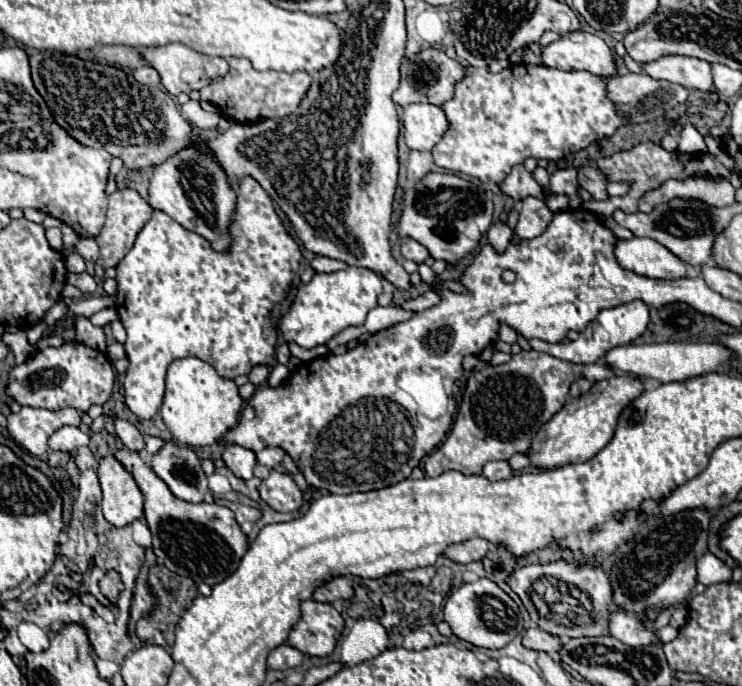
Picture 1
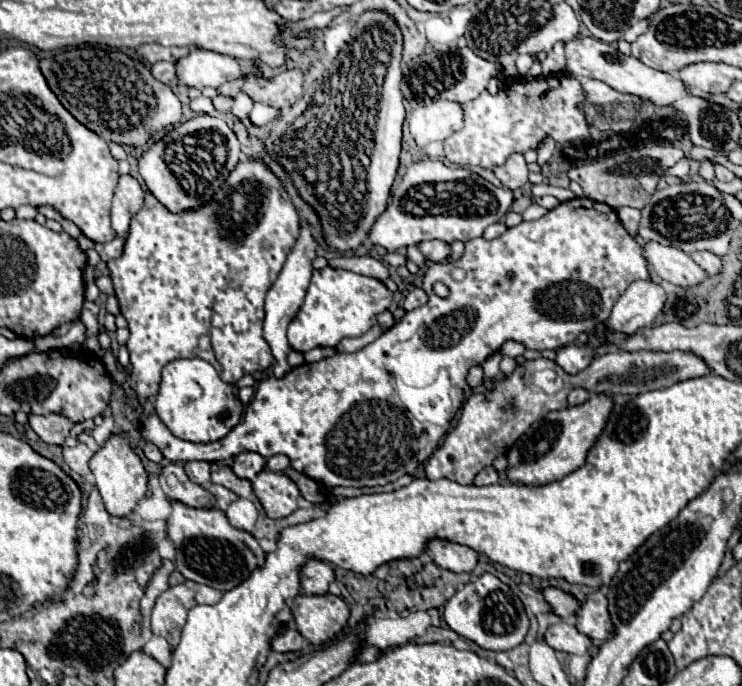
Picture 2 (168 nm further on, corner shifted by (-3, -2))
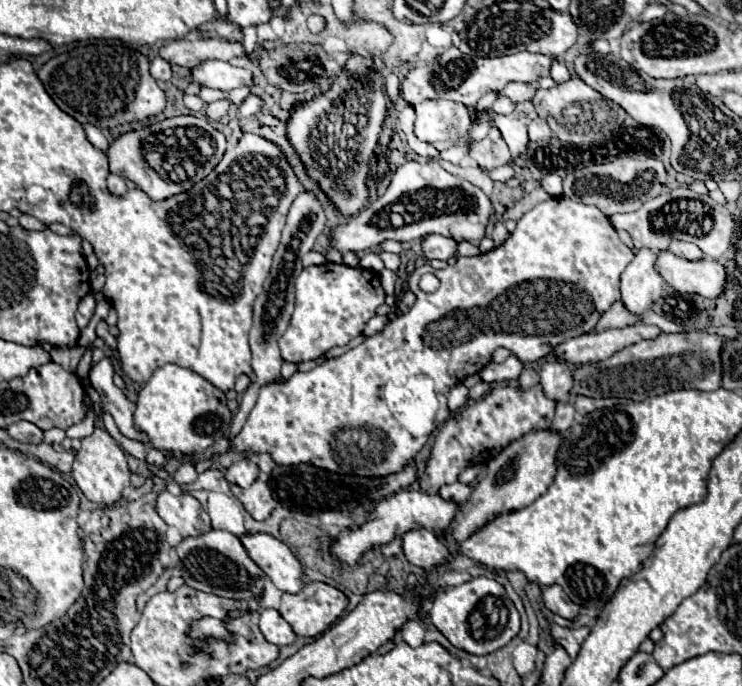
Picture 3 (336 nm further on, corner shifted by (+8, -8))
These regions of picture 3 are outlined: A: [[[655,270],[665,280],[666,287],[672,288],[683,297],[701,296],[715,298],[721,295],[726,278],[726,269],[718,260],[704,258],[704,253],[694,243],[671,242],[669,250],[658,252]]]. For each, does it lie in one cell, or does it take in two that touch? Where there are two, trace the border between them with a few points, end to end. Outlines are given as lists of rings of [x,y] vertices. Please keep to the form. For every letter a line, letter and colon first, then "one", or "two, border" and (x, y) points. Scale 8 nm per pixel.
A: two, border (668, 251), (688, 260), (704, 258)

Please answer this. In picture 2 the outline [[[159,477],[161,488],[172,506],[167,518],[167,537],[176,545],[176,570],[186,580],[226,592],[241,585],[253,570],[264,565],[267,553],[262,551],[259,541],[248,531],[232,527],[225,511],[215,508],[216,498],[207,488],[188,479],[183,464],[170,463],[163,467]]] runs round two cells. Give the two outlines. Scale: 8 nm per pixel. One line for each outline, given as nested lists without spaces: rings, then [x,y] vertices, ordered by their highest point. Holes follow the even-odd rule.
[[[170,463],[163,467],[159,477],[161,488],[169,501],[183,503],[195,509],[215,508],[216,498],[205,486],[188,479],[183,464]]]
[[[171,502],[171,506],[167,537],[176,545],[176,570],[186,580],[226,592],[241,585],[253,570],[264,565],[267,553],[262,551],[259,541],[248,531],[232,527],[225,511],[218,508],[195,509],[178,502]]]

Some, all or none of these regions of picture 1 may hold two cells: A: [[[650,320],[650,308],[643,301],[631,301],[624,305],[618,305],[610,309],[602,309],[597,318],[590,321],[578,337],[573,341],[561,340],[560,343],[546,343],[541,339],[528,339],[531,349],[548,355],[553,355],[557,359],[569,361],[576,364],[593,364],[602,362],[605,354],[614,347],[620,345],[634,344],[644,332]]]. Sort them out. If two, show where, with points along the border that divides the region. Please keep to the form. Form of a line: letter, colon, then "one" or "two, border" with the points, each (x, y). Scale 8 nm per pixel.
A: one

